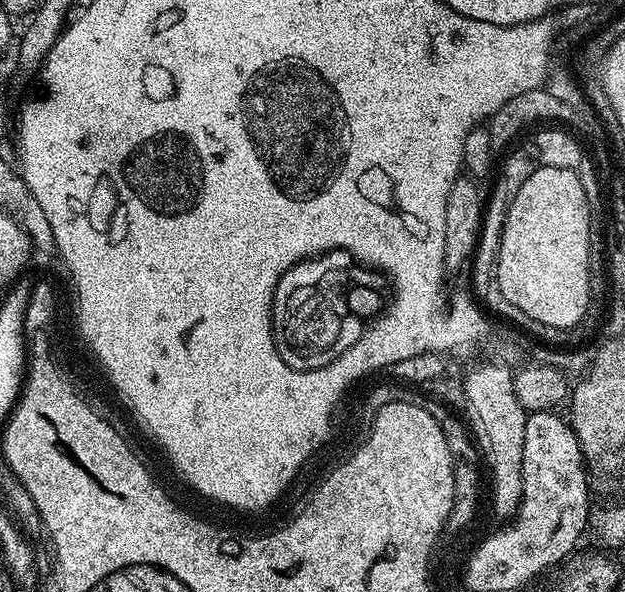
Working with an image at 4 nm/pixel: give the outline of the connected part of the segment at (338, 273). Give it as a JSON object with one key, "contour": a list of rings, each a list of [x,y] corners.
{"contour":[[[327,255],[319,263],[306,261],[293,265],[281,277],[271,306],[271,332],[277,353],[287,367],[301,373],[321,369],[363,336],[365,323],[361,315],[347,311],[347,299],[343,299],[343,291],[347,291],[347,267],[351,267],[347,255]]]}

